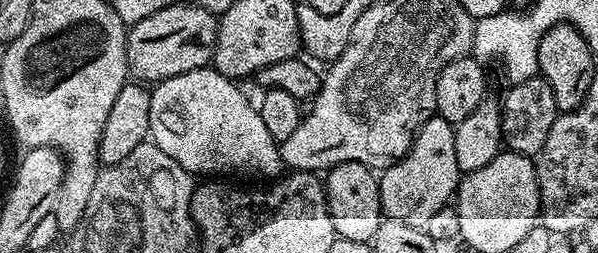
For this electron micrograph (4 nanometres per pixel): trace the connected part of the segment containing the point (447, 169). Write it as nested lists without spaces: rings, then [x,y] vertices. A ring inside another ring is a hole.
[[[437,116],[429,118],[414,137],[412,148],[396,164],[385,167],[378,179],[382,213],[387,218],[404,220],[413,226],[425,227],[446,206],[446,201],[455,197],[460,181],[460,173],[456,164],[455,141],[453,139],[455,127],[448,120]]]

